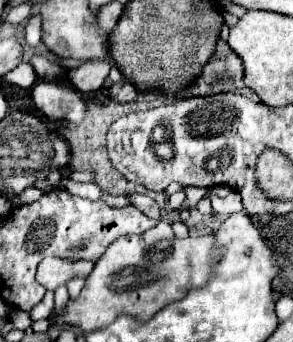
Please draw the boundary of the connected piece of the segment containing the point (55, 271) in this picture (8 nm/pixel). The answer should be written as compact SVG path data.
M50 256L50 258L44 258L38 266L38 272L36 272L36 280L46 286L48 290L56 290L58 286L66 284L72 276L88 276L92 272L92 262L90 260L76 260L76 262L70 262L70 260L64 260L64 258L56 258L56 256Z

